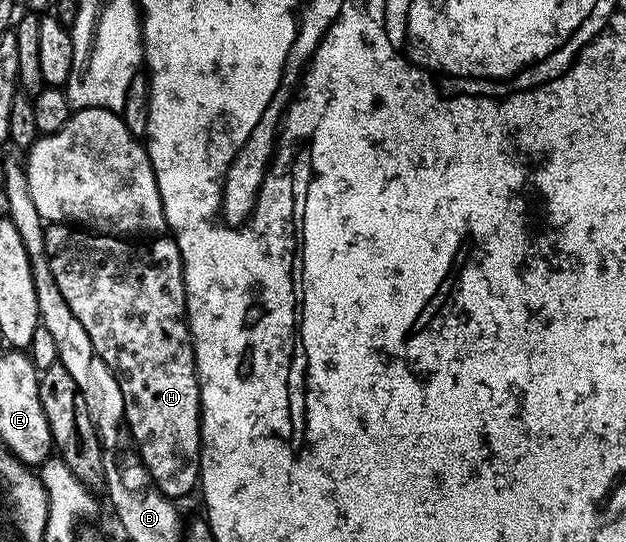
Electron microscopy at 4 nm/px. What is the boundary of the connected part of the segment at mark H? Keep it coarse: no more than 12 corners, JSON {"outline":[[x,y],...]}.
{"outline":[[54,223],[60,293],[162,494],[201,474],[177,241]]}

